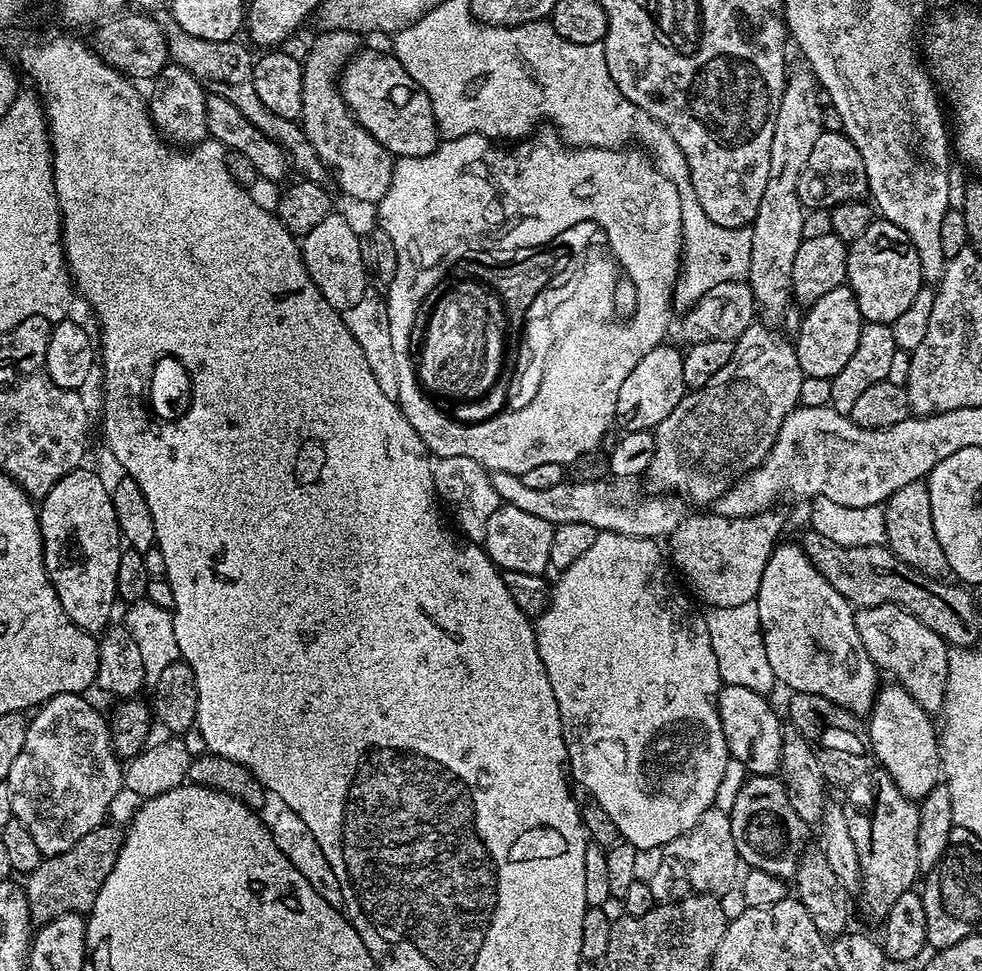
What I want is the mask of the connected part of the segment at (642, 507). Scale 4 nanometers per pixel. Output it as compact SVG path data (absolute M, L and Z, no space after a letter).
M505 472L491 473L494 490L498 490L498 498L510 506L518 506L518 510L526 510L526 514L534 514L534 518L542 518L542 522L550 525L566 522L586 522L586 526L594 526L597 532L617 532L627 536L637 536L647 540L668 538L682 519L682 511L678 505L668 501L667 497L652 494L650 498L636 497L632 502L628 495L632 492L632 484L628 482L612 482L607 479L598 482L578 482L569 479L558 486L550 486L547 490L533 490L526 486L520 476Z

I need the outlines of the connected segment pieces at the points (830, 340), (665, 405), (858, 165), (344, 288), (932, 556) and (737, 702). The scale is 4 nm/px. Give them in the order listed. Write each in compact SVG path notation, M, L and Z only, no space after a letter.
M845 286L828 291L818 302L807 305L804 321L800 324L800 333L794 336L794 347L798 366L805 377L813 376L831 380L850 362L850 357L858 347L858 334L862 317L858 310L858 302L851 288Z
M665 342L654 346L654 350L645 354L642 362L638 362L634 370L630 370L626 382L622 382L622 387L618 389L615 423L621 424L624 432L653 431L662 422L666 422L666 418L670 418L674 406L678 406L678 402L682 402L686 395L682 378L684 352L671 348L670 344Z
M825 131L818 138L818 142L814 142L810 162L806 162L806 170L800 176L800 183L800 201L808 210L831 210L840 204L863 201L869 195L862 154L858 154L858 146L854 146L852 139L843 132Z
M333 212L314 226L314 230L302 238L300 245L307 272L330 306L343 312L359 302L370 286L370 274L365 266L361 237L339 212Z
M924 480L910 482L910 486L902 486L902 490L894 490L890 498L884 501L884 517L886 518L886 544L892 549L906 566L918 570L935 580L943 580L949 575L946 553L938 542L938 534L934 534L934 518L930 514L930 490Z
M730 684L723 685L716 696L729 757L742 762L745 769L754 776L774 776L780 771L785 725L780 724L770 700L767 695Z

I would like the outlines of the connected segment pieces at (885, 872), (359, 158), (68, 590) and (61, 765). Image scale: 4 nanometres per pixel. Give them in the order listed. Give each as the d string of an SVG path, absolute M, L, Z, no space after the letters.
M887 778L881 780L881 784L876 788L876 797L872 800L872 813L869 814L868 820L858 824L860 831L858 843L861 847L858 854L858 862L860 863L860 887L858 889L860 904L858 900L858 908L859 911L861 908L870 919L876 920L876 922L883 921L890 910L890 906L894 906L894 901L902 893L913 891L915 884L912 883L915 882L916 876L919 877L921 875L921 870L918 866L918 822L920 821L920 810L917 801L912 800L906 794L902 794L902 790L898 790L898 786L894 781Z
M325 32L312 44L308 57L303 57L302 74L302 110L299 123L305 136L312 144L317 158L324 167L336 171L336 180L348 196L356 200L365 200L375 205L390 190L392 153L382 146L371 134L355 120L348 110L348 103L340 97L338 77L350 57L357 51L358 40L355 32Z
M88 466L75 468L58 482L54 482L54 490L46 494L38 504L40 518L40 537L44 543L44 565L48 571L50 582L56 591L62 610L83 632L99 634L109 627L113 619L112 607L118 604L116 579L118 578L118 558L122 551L120 527L114 514L114 502L109 485Z
M67 692L66 694L58 694L54 698L47 700L45 704L39 705L35 709L34 715L28 720L28 729L26 730L26 742L22 746L22 751L18 753L18 758L14 758L14 766L10 766L10 774L7 778L8 789L10 790L10 806L12 807L12 815L15 820L22 822L22 826L26 826L26 830L30 830L30 835L34 837L34 842L38 845L41 857L53 856L54 854L62 854L66 850L70 850L70 846L74 846L74 842L78 842L78 838L86 838L86 834L90 834L90 830L94 830L98 825L105 823L109 819L108 811L112 808L112 803L116 800L116 795L122 792L124 785L125 769L122 767L121 757L117 756L116 751L112 749L112 733L110 731L109 721L88 701L87 695L78 692Z

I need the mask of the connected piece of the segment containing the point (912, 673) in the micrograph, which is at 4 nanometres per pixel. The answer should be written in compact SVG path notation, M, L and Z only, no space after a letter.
M879 604L861 608L856 612L858 638L866 646L866 654L876 663L877 669L889 672L891 679L905 688L930 714L944 707L946 678L948 677L949 644L930 630L914 614L896 604Z

